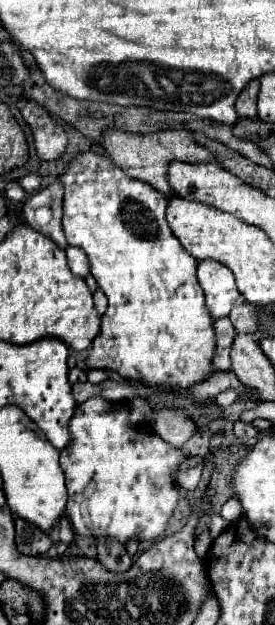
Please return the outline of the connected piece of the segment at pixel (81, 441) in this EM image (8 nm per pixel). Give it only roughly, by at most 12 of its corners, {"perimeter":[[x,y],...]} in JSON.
{"perimeter":[[77,405],[61,451],[77,535],[155,539],[187,457]]}

